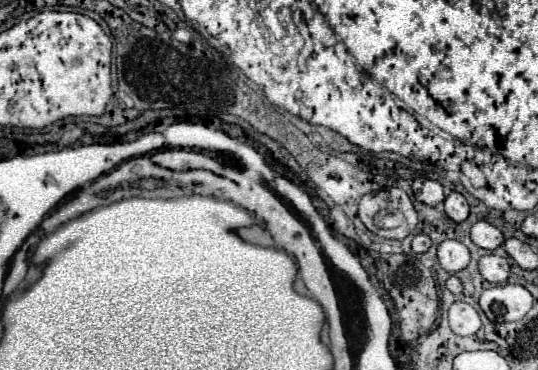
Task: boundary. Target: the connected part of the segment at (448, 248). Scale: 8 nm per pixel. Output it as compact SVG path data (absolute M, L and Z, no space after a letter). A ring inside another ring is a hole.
M444 240L440 246L438 246L438 262L440 266L450 272L450 274L456 274L460 270L464 270L470 262L470 252L468 248L458 242L458 240Z

